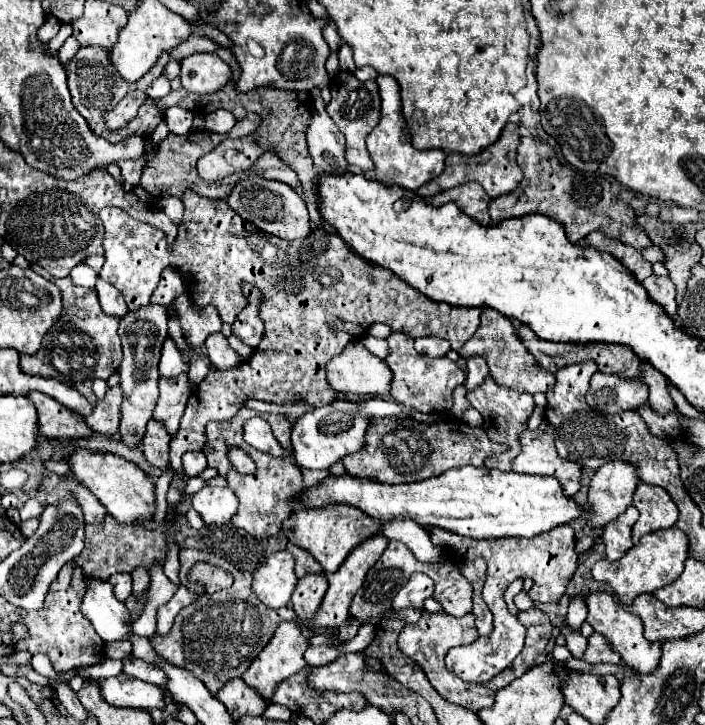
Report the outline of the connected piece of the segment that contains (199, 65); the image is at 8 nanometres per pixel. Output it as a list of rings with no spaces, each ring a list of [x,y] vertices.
[[[195,53],[181,61],[181,83],[191,93],[215,93],[229,79],[231,69],[217,53]]]

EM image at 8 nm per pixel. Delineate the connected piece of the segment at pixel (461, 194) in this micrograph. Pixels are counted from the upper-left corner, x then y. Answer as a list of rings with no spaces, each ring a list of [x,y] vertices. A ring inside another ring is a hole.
[[[465,183],[459,187],[453,187],[449,191],[441,191],[433,197],[433,205],[443,205],[443,203],[457,203],[459,209],[463,209],[469,217],[473,217],[475,221],[489,225],[491,217],[489,217],[489,195],[483,191],[483,187],[479,183]]]

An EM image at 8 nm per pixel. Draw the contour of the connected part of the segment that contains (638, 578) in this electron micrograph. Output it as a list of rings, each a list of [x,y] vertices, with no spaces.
[[[671,527],[667,531],[655,531],[649,535],[643,535],[639,545],[629,549],[627,555],[621,557],[619,561],[607,561],[607,559],[597,561],[591,569],[591,573],[595,579],[605,581],[621,603],[629,605],[629,603],[633,603],[633,599],[637,595],[653,593],[655,589],[673,583],[681,575],[683,563],[687,557],[689,557],[689,541],[687,541],[685,533],[677,527]]]

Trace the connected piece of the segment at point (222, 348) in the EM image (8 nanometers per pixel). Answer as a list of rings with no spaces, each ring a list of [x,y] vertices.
[[[221,333],[209,335],[205,341],[205,349],[217,369],[233,369],[239,363],[239,355],[227,345],[227,337],[223,337]]]

